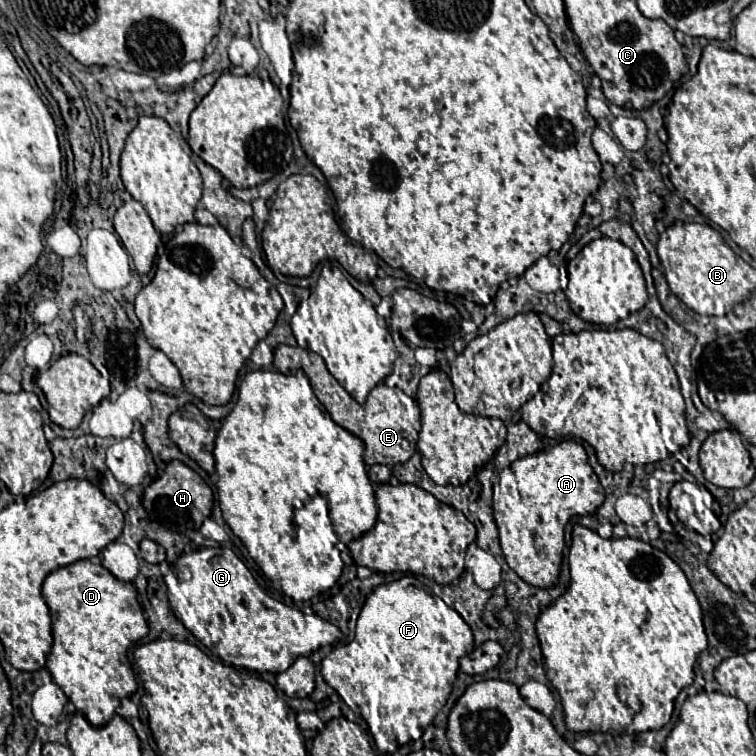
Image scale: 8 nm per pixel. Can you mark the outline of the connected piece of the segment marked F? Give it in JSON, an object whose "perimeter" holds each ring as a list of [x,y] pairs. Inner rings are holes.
{"perimeter":[[[404,577],[378,585],[372,591],[360,611],[354,641],[338,649],[334,647],[332,653],[324,657],[322,677],[354,713],[364,717],[378,751],[392,755],[398,747],[422,737],[424,729],[432,723],[452,693],[458,673],[458,659],[466,653],[472,653],[472,649],[474,637],[466,621],[440,597],[410,585]]]}

